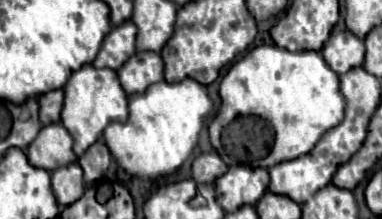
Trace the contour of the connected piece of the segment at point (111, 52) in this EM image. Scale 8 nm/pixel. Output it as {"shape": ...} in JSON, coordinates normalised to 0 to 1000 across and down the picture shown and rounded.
{"shape":[[[330,96],[325,114],[298,123],[283,151],[283,169],[272,169],[262,242],[251,251],[241,297],[283,306],[283,315],[314,315],[314,297],[335,260],[346,260],[346,242],[356,242],[351,187],[356,187],[356,114],[346,96]]]}

